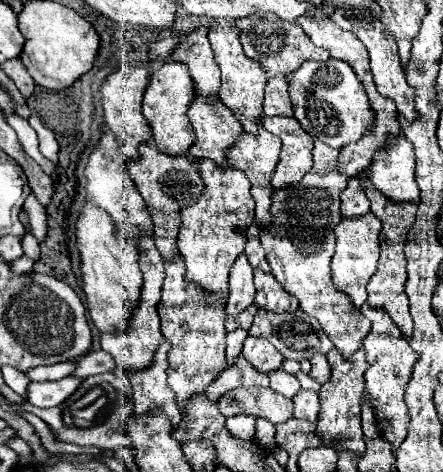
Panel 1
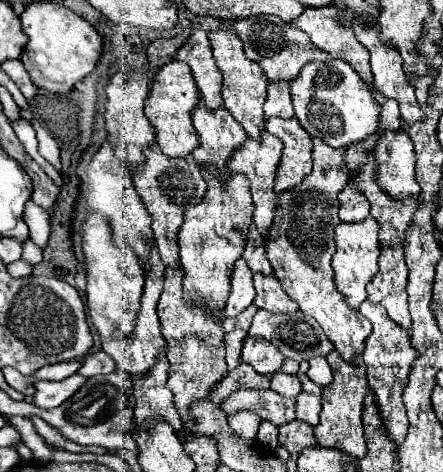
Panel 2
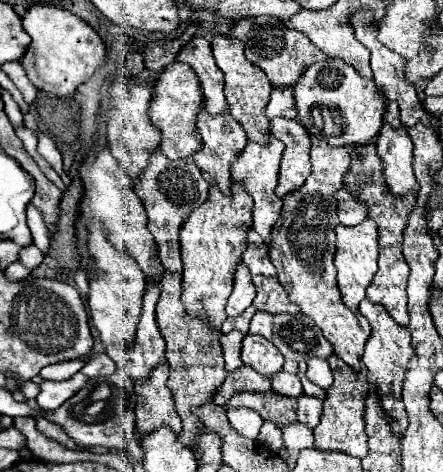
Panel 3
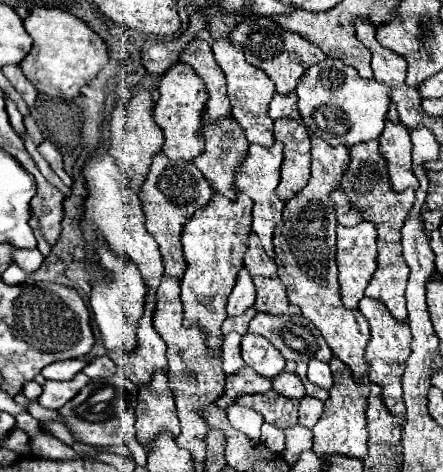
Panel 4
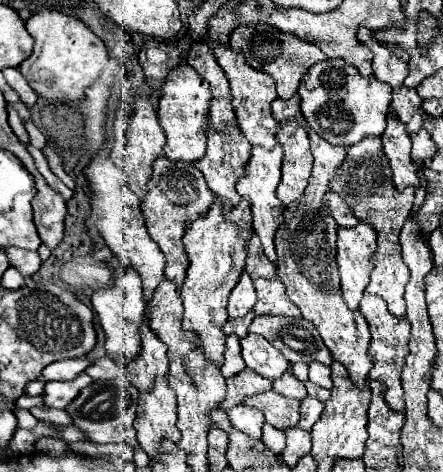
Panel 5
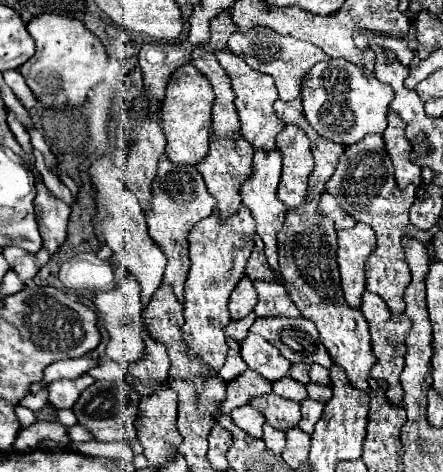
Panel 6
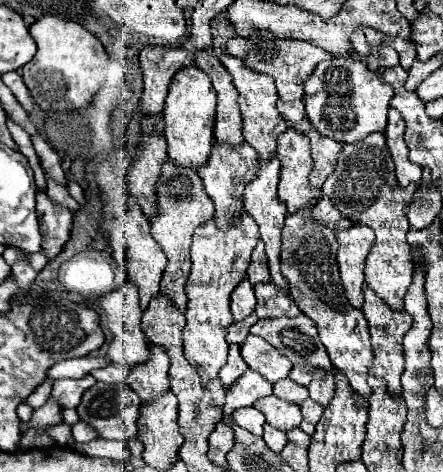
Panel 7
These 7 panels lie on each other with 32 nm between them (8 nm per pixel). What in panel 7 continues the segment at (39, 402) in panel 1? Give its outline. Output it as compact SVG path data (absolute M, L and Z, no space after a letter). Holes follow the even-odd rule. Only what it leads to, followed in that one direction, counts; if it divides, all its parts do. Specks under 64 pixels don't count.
M84 376L80 380L70 380L70 378L62 378L54 384L52 396L56 396L56 400L60 400L60 406L64 408L76 408L82 400L82 394L92 388L96 384L94 376Z

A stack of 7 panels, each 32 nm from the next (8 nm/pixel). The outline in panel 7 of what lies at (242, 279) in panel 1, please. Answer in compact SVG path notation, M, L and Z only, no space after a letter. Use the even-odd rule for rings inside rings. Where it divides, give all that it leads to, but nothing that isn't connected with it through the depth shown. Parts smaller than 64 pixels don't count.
M242 280L236 290L232 292L232 314L236 322L242 322L246 316L250 316L254 312L254 304L256 304L256 296L252 286L248 284L248 280Z

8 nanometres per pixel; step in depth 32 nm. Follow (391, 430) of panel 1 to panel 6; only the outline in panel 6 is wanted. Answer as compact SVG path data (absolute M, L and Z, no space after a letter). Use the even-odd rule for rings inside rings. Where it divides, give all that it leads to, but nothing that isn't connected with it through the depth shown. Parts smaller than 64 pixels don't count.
M364 292L362 298L362 308L360 308L368 320L370 326L370 334L372 334L372 352L376 356L376 362L370 370L372 378L380 378L386 382L386 396L400 406L402 404L402 388L400 388L400 372L404 368L404 338L410 330L410 318L408 314L394 314L390 312L390 308L384 304L384 300L380 300L380 296L372 294L372 292Z

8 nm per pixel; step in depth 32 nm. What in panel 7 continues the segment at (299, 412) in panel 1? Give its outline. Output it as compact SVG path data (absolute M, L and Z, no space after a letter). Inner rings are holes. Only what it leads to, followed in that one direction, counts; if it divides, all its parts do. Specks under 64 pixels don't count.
M306 400L304 404L300 404L300 410L302 410L302 424L300 424L300 428L306 432L306 434L314 434L314 430L316 430L316 424L318 424L318 420L322 418L322 412L324 412L324 408L320 406L320 404L316 404L314 400Z

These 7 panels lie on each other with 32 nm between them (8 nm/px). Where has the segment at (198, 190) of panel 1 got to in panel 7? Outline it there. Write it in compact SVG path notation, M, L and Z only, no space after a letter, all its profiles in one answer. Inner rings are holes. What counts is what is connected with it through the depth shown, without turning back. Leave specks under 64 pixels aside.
M174 162L164 164L162 176L156 184L156 192L158 192L156 202L158 202L158 208L162 210L162 214L154 216L150 220L150 226L152 226L154 240L160 244L160 248L164 250L164 254L168 258L160 292L164 292L168 296L168 300L172 300L176 310L180 310L184 314L186 302L188 302L184 284L186 284L188 272L190 272L190 244L192 244L194 230L212 218L212 202L208 200L208 196L204 196L204 186L200 184L200 176L196 174L196 170L176 166Z

